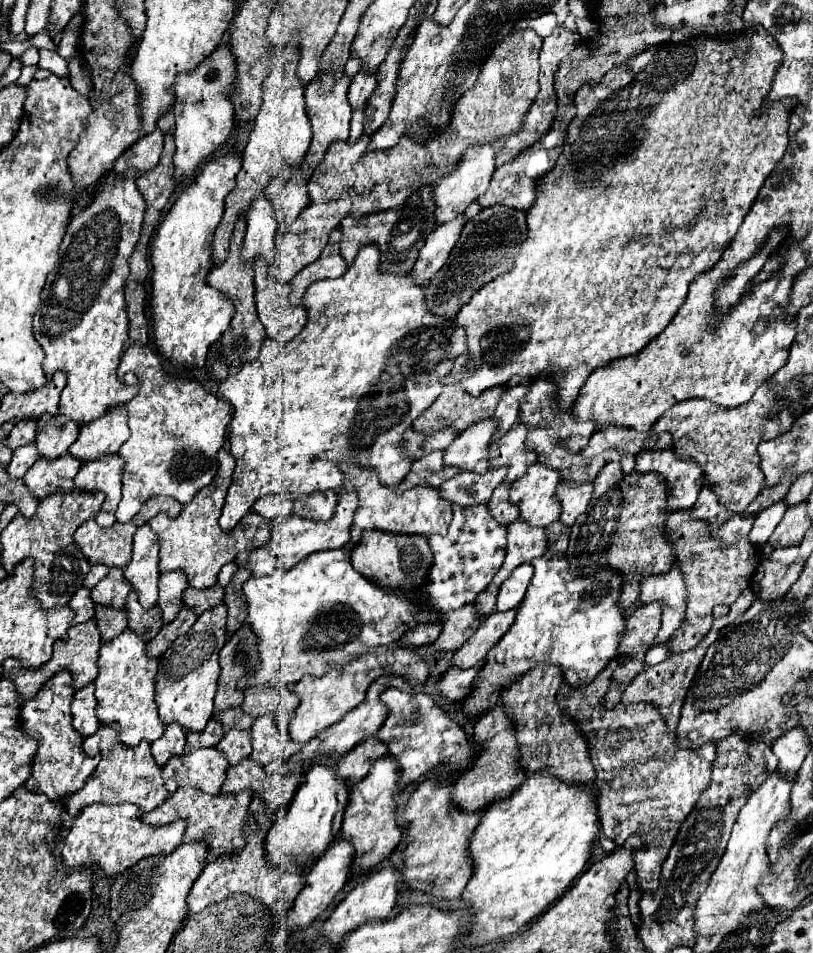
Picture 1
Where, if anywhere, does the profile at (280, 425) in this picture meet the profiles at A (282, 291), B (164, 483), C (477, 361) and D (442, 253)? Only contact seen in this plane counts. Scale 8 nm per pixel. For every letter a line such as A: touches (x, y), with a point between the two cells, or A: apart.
A: touches (278, 341)
B: touches (231, 416)
C: touches (463, 352)
D: touches (416, 279)

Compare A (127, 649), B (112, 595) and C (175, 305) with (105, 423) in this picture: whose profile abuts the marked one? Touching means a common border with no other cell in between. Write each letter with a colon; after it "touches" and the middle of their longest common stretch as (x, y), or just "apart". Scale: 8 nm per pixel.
A: apart
B: apart
C: apart

